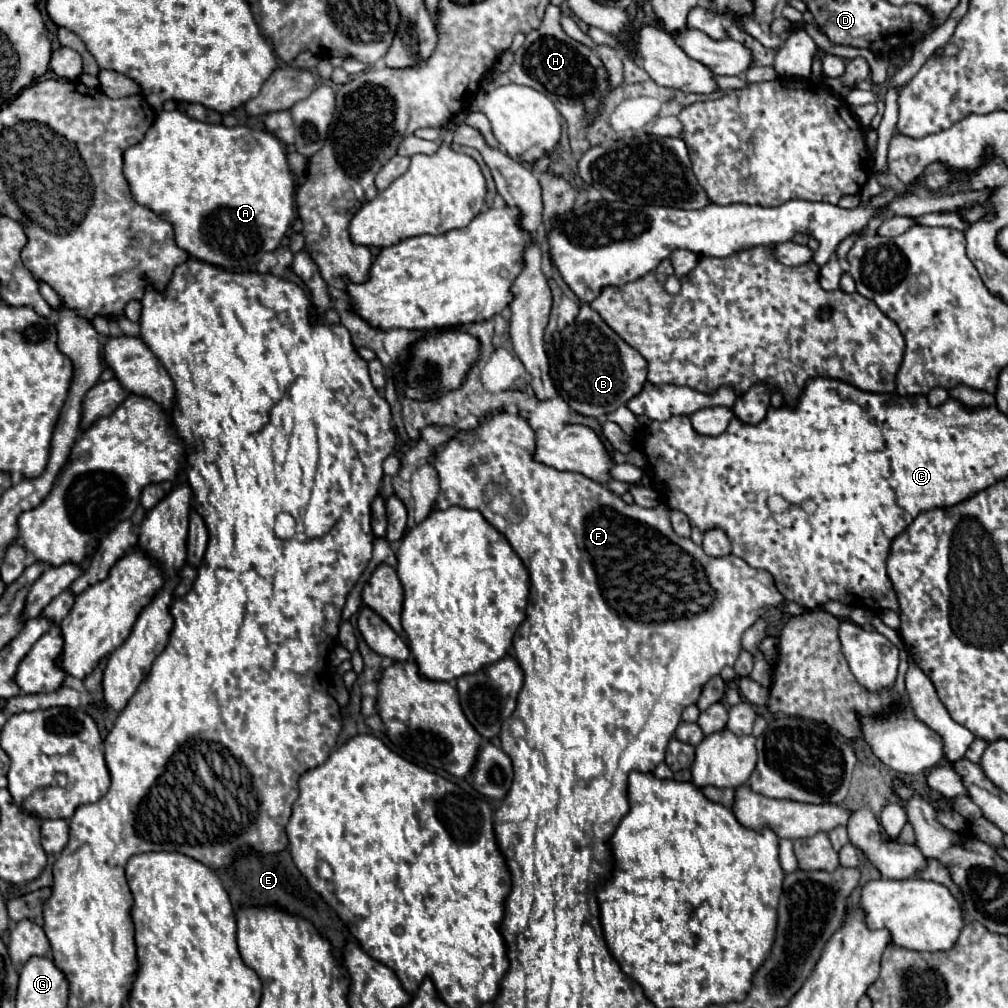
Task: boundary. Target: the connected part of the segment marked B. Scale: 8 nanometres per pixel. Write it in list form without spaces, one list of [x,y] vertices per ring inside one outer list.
[[[582,305],[574,325],[566,327],[554,343],[550,355],[550,377],[564,401],[588,417],[602,417],[636,397],[648,381],[646,359],[624,343],[590,307]]]

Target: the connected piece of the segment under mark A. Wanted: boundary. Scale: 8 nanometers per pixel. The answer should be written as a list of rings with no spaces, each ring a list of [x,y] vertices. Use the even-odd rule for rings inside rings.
[[[162,111],[146,137],[124,151],[124,177],[132,197],[174,227],[176,245],[192,257],[226,271],[250,273],[264,253],[274,251],[296,217],[294,179],[280,139],[250,127],[202,123],[182,111]]]

